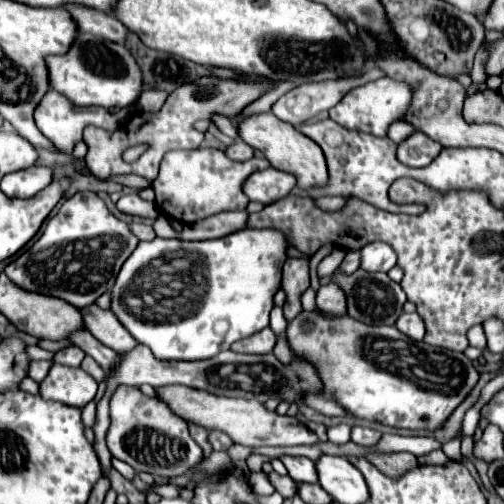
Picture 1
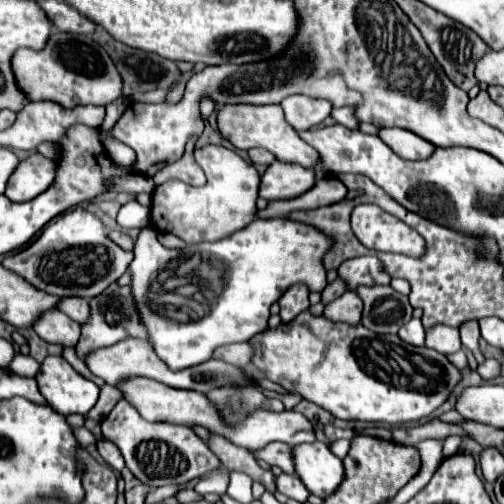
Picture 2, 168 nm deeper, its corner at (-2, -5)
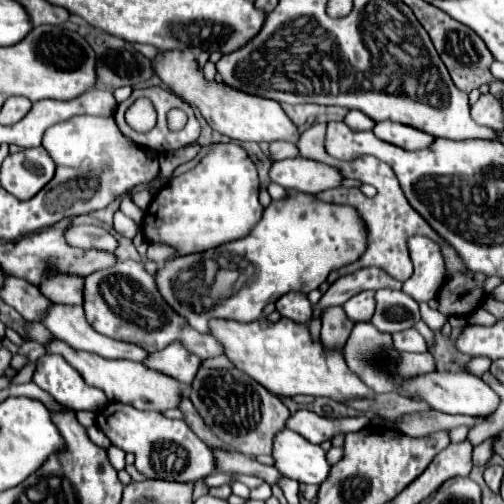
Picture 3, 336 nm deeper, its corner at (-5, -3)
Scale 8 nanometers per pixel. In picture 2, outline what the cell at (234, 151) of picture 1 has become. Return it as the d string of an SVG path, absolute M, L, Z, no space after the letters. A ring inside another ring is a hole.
M249 149L247 153L249 153L249 157L251 157L251 161L253 161L253 163L271 165L271 163L275 161L275 157L273 157L269 151L265 151L265 149Z

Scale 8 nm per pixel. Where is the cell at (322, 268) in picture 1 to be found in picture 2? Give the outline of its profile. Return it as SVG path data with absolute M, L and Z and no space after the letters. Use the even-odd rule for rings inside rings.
M255 219L251 221L245 229L239 229L237 233L215 241L215 243L197 243L197 245L187 245L185 249L165 249L159 241L157 241L157 233L151 227L143 227L139 231L139 237L135 241L135 259L129 265L129 271L133 275L131 287L133 287L133 297L141 315L141 321L147 325L149 329L149 337L151 337L151 345L155 347L155 353L173 369L185 369L185 367L193 367L199 363L205 363L207 359L211 359L213 351L221 345L227 343L239 343L239 341L249 341L253 335L261 333L263 329L267 329L267 319L269 319L269 307L273 301L277 301L293 283L305 283L311 291L323 291L327 285L325 279L325 267L321 263L321 259L325 257L325 247L329 247L329 239L325 239L325 235L321 235L321 231L317 231L317 227L309 227L307 223L289 223L289 219Z

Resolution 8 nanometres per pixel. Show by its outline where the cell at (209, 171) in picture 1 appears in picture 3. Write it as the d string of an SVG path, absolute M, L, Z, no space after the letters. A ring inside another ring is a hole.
M228 143L214 145L194 169L174 177L158 193L154 193L144 215L144 235L148 243L168 243L182 253L200 253L204 249L240 239L260 221L264 207L258 201L260 181L254 161L246 149Z

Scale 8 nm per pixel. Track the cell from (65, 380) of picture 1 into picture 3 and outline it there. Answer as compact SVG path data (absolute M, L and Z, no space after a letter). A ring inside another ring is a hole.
M42 355L36 361L32 381L72 411L100 411L108 403L106 395L88 385L62 355Z

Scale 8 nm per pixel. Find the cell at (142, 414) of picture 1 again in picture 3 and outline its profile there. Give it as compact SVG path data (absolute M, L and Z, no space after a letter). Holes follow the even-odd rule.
M108 403L104 409L100 409L96 425L112 441L112 445L136 455L134 467L146 479L196 483L216 471L214 453L196 437L188 425L184 425L184 421L168 419L160 413L144 413L124 403Z

